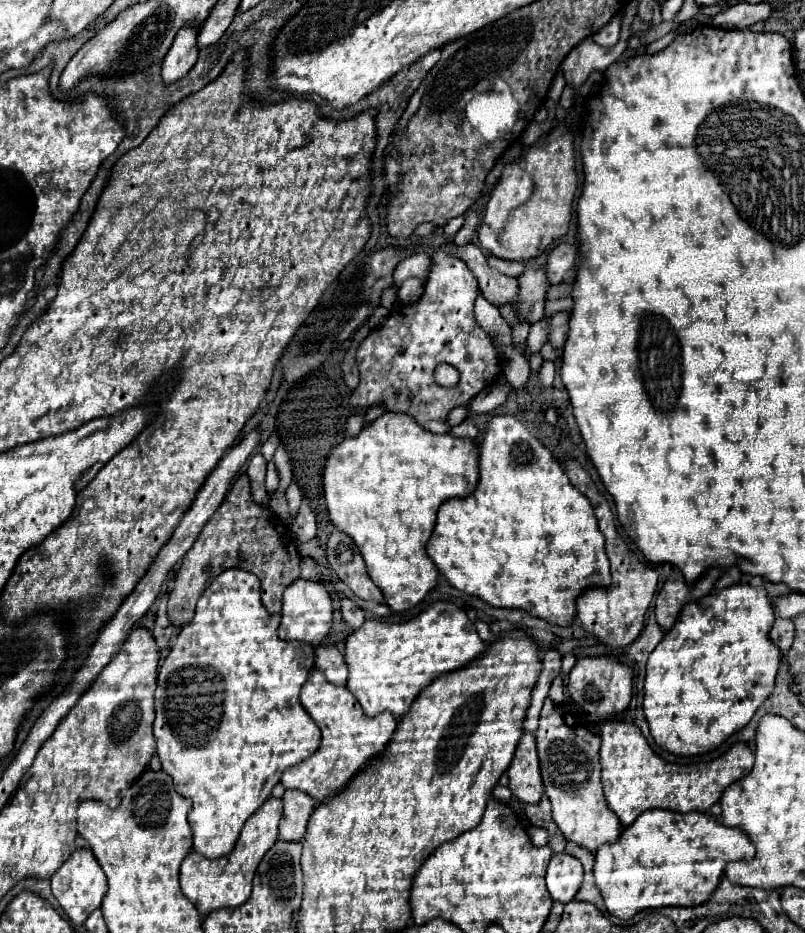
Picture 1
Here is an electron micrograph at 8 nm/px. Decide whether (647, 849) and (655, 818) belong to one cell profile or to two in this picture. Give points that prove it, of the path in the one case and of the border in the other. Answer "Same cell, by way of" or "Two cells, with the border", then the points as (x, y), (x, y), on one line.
Same cell, by way of (643, 824)

